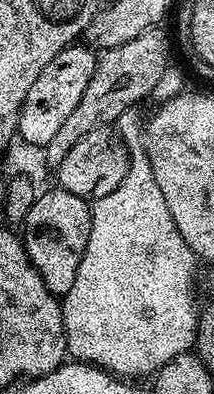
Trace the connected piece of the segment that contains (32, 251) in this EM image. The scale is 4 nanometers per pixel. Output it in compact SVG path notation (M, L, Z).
M53 188L47 194L39 193L24 223L24 245L30 263L40 272L44 284L54 294L64 296L76 280L84 248L88 248L88 236L92 228L92 206L87 199L72 196L72 192Z

